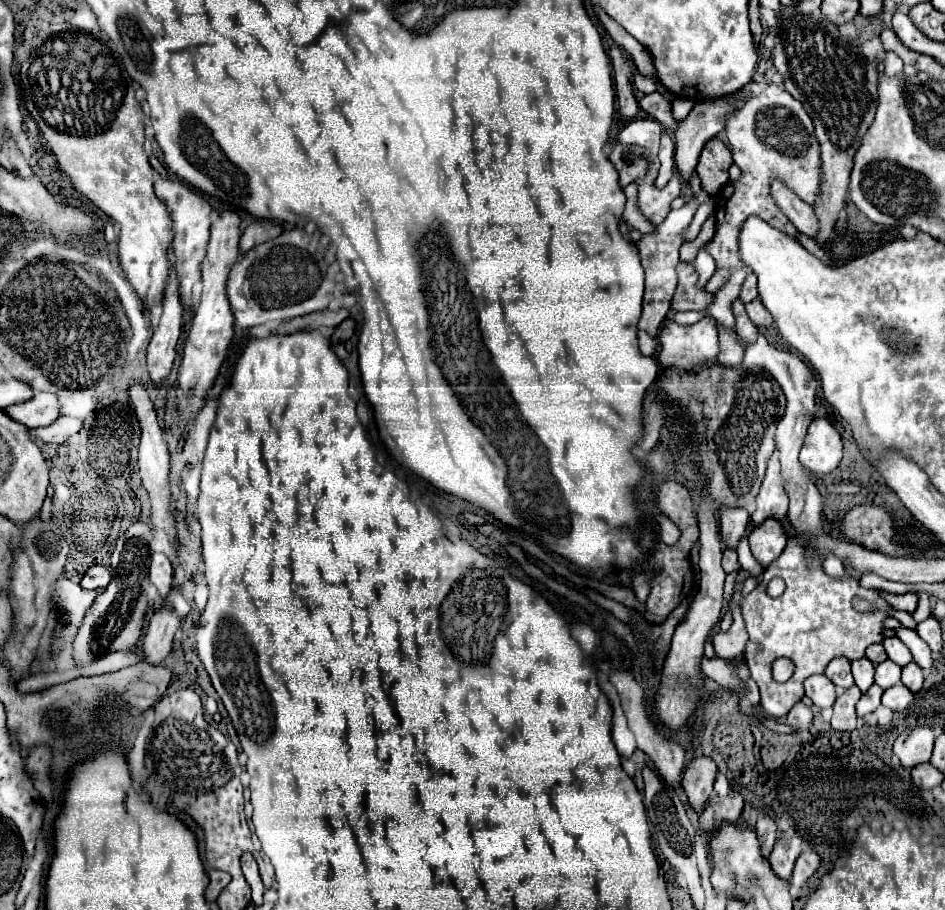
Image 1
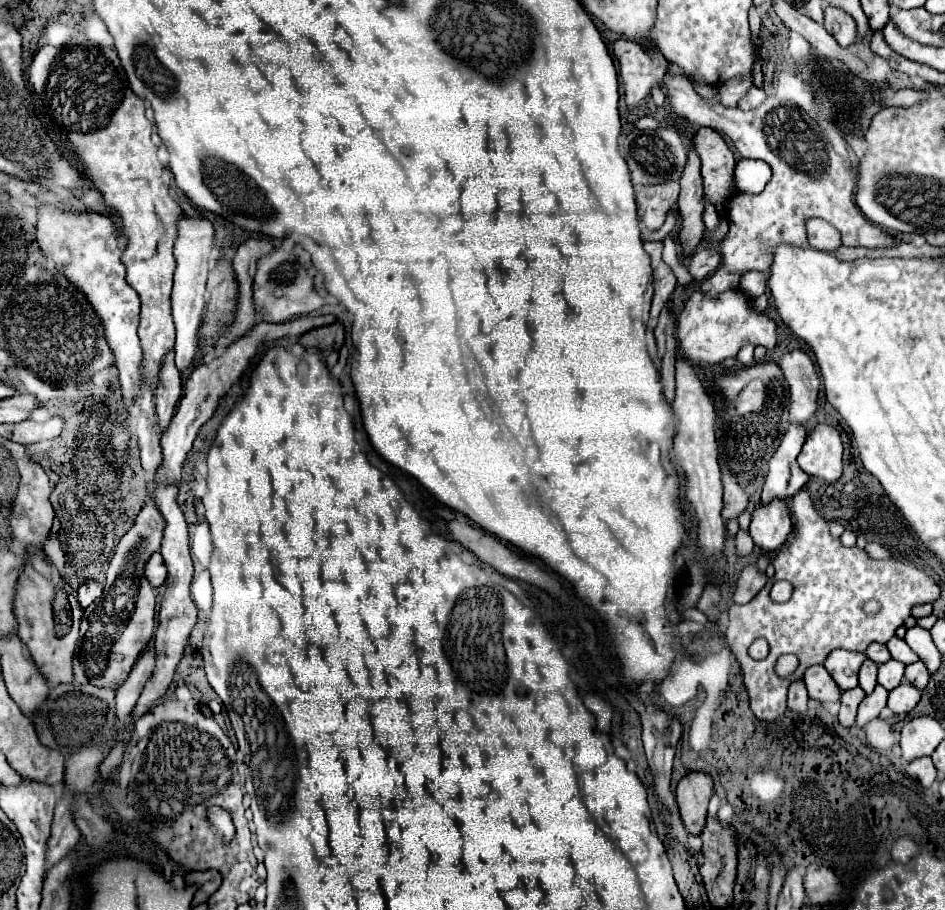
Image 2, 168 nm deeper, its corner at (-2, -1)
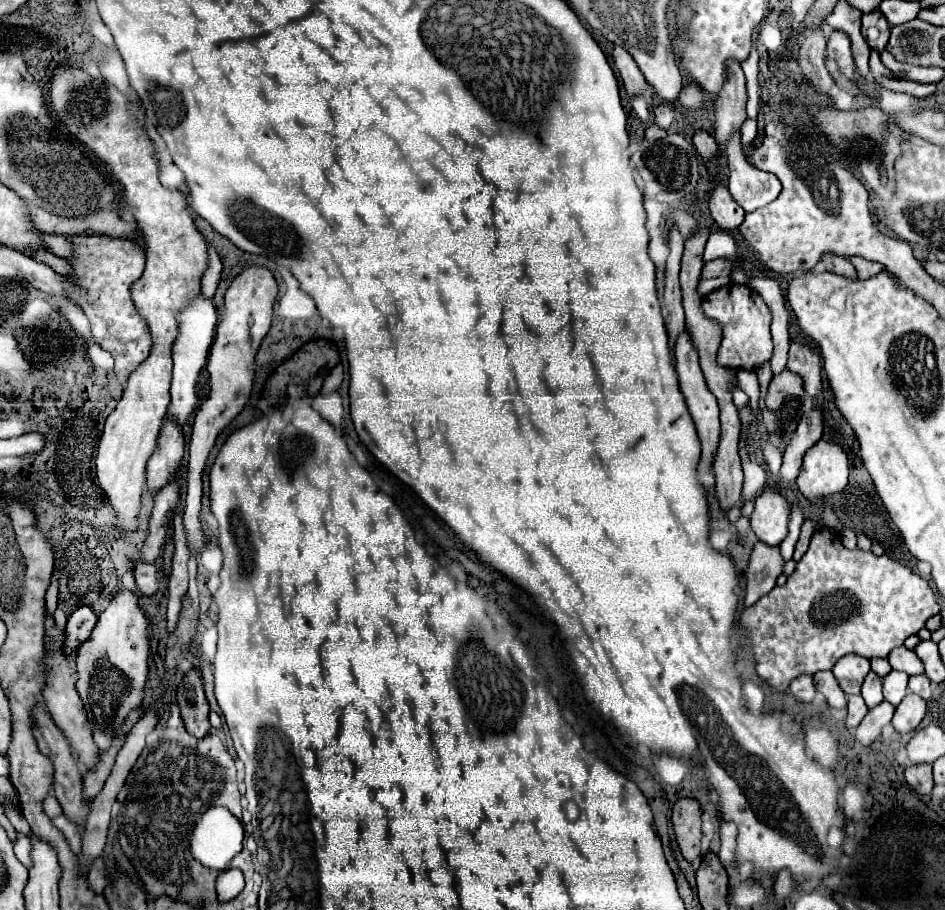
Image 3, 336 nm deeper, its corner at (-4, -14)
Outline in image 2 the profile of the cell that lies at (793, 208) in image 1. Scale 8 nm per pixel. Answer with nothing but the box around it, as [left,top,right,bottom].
[806,218,842,252]

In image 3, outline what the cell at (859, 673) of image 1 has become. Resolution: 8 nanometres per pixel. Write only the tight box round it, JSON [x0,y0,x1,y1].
[860,671,884,709]

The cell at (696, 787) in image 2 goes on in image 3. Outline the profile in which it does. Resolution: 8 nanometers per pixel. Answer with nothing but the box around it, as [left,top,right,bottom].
[672,799,702,861]

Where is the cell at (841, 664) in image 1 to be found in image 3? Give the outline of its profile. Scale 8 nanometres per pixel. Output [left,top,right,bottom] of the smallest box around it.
[832,655,870,695]

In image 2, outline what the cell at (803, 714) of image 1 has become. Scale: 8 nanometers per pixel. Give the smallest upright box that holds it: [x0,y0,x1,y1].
[788,680,808,712]

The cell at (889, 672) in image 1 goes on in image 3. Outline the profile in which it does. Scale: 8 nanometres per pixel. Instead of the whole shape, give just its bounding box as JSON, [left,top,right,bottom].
[884,671,908,705]

